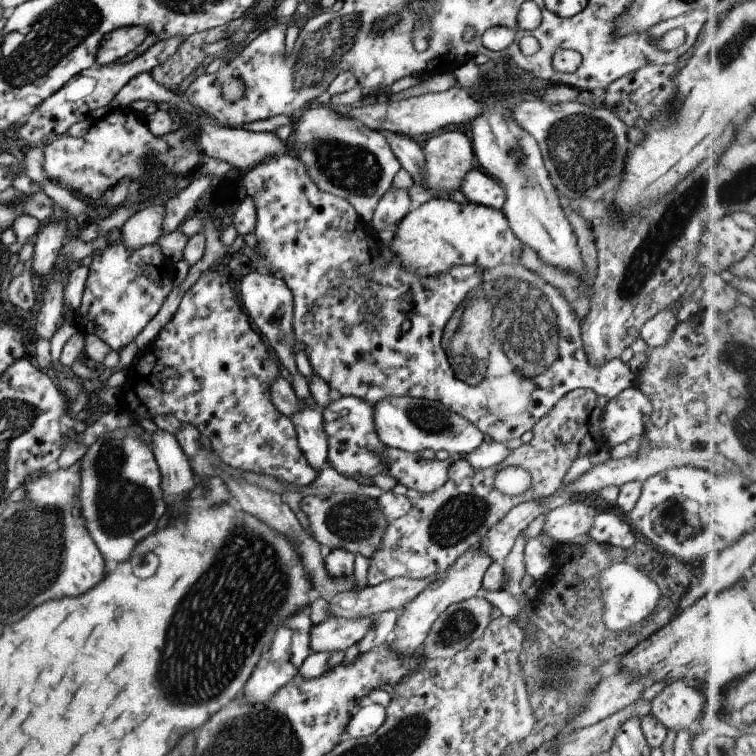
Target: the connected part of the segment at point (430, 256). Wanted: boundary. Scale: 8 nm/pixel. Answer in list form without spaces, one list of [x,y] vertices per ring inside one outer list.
[[[431,199],[422,205],[412,208],[394,228],[395,235],[390,245],[390,251],[400,260],[404,268],[426,278],[448,272],[455,266],[476,265],[480,268],[491,269],[500,264],[515,264],[524,250],[525,244],[516,238],[512,232],[507,216],[503,211],[484,205],[456,203],[450,199]]]

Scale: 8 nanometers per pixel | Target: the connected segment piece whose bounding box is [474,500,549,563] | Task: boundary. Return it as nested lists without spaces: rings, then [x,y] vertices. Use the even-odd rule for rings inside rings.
[[[540,500],[521,503],[508,512],[501,522],[490,528],[490,531],[474,547],[475,550],[485,553],[492,562],[502,563],[512,551],[518,536],[538,516],[548,512],[548,508],[541,506]]]

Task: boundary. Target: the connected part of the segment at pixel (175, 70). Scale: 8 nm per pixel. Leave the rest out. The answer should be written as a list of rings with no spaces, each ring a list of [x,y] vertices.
[[[222,25],[187,36],[180,44],[180,48],[166,62],[151,70],[151,76],[160,86],[175,90],[177,85],[192,74],[200,64],[206,64],[209,61],[202,46],[221,38],[226,39],[226,32],[228,32],[228,26]]]

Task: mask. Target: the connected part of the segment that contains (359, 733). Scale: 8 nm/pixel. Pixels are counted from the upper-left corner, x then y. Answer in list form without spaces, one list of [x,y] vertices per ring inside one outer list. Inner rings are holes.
[[[365,702],[347,723],[345,732],[352,739],[371,736],[386,719],[385,708],[380,704]]]

